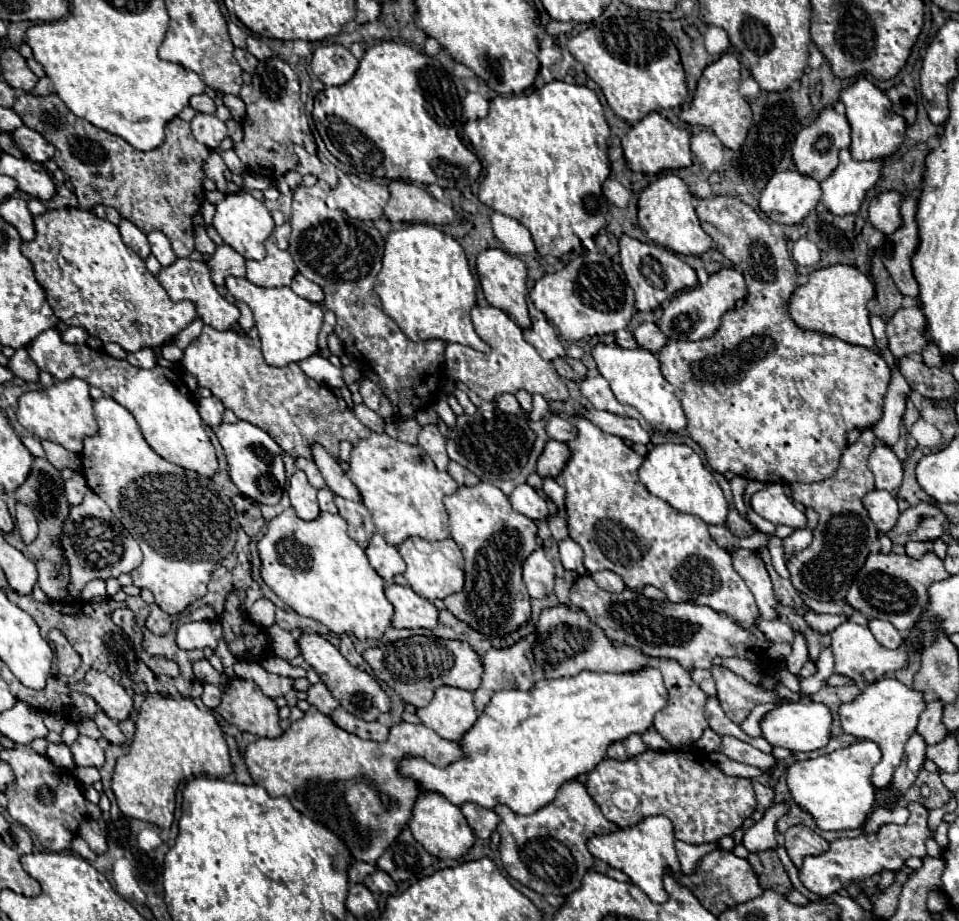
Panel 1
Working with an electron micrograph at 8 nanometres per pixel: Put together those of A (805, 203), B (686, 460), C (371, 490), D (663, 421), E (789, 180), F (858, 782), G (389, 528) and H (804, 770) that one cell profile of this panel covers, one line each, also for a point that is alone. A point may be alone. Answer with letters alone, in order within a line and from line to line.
A E
B
C G
D
F H

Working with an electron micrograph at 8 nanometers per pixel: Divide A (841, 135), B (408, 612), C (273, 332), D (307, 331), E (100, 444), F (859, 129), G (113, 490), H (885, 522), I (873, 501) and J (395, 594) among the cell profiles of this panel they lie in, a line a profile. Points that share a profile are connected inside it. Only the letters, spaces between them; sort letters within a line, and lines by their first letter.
A
B J
C D
E G
F
H I

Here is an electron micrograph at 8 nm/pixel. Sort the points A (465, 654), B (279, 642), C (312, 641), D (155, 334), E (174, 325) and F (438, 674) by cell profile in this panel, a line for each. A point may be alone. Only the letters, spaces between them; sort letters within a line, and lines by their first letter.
A F
B
C
D E

